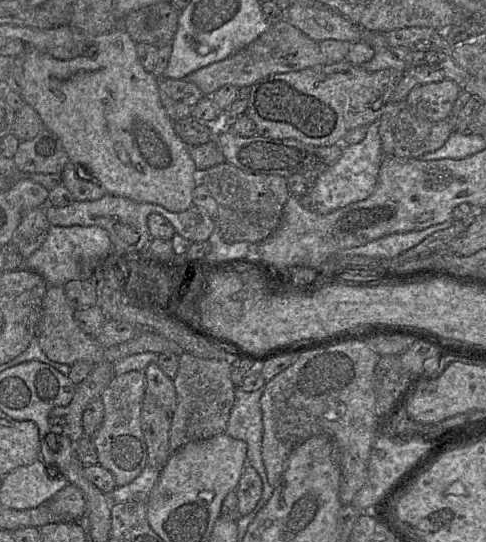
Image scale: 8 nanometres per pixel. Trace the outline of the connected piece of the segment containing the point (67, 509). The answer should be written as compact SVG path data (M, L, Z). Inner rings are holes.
M71 483L52 496L47 505L56 516L65 521L74 521L85 516L83 493Z

